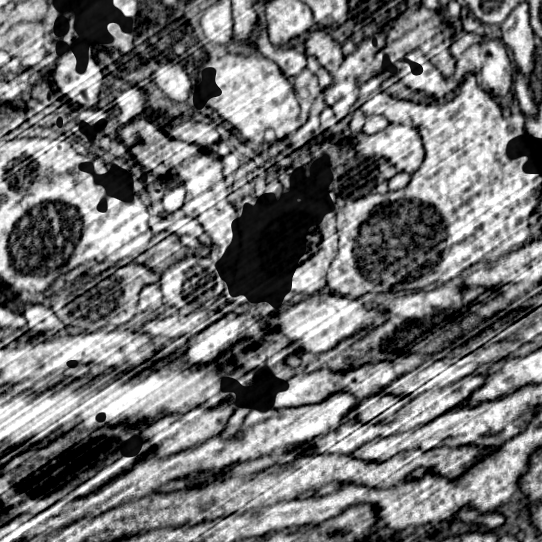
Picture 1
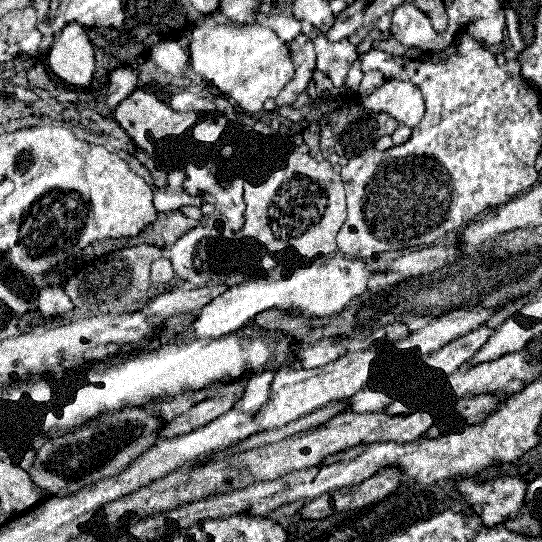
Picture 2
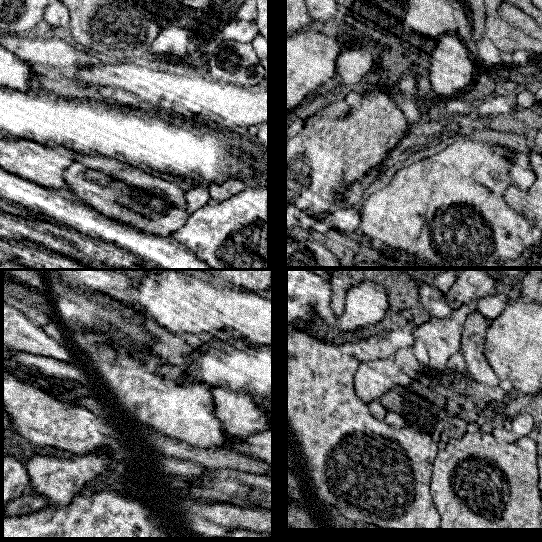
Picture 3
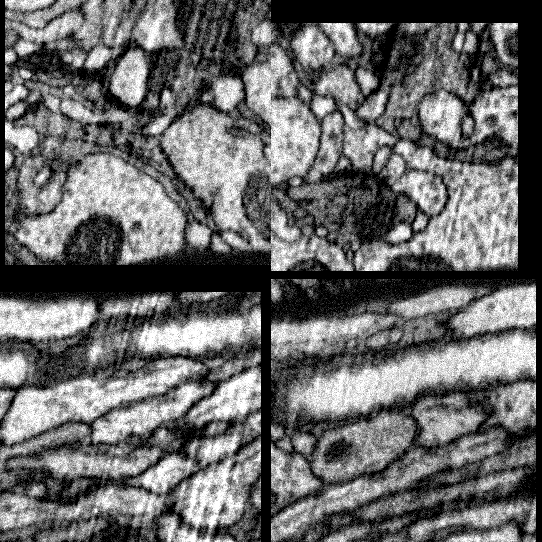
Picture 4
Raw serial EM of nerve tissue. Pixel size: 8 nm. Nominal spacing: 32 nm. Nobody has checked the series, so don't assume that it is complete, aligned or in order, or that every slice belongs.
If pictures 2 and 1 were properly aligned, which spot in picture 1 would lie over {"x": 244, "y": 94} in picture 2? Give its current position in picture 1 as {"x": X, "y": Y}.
{"x": 246, "y": 126}

